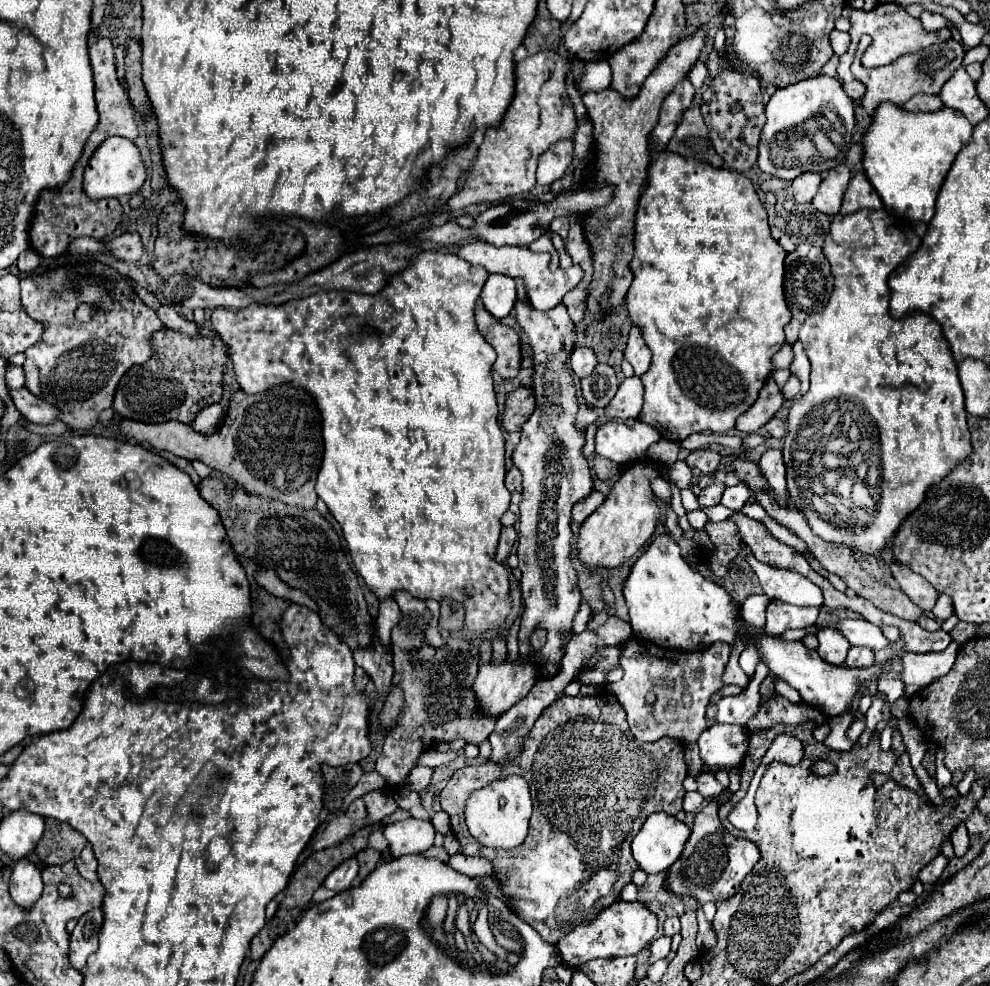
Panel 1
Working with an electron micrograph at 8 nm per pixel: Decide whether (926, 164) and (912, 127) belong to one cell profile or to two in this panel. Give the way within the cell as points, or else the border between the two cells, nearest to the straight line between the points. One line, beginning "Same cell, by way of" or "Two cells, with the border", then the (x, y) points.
Same cell, by way of (908, 156)

